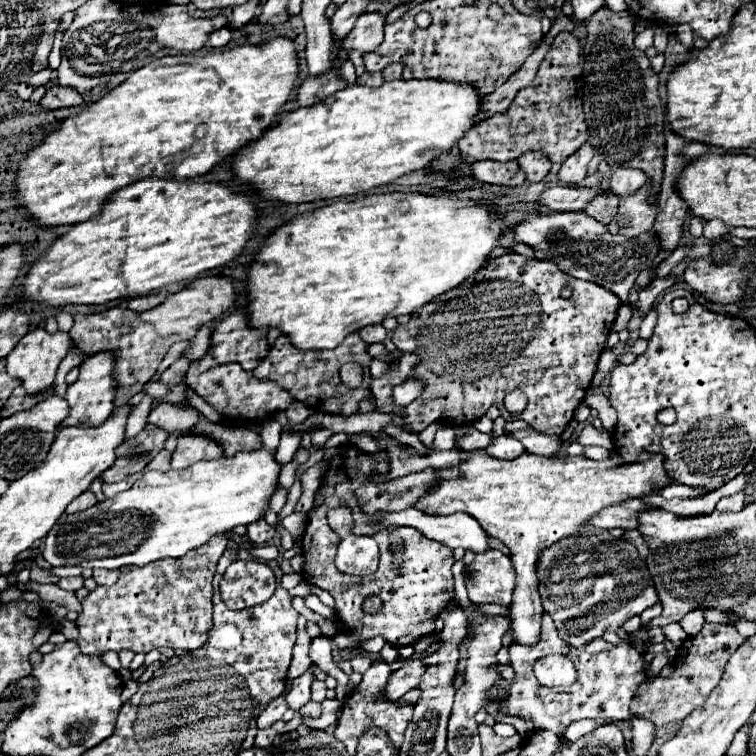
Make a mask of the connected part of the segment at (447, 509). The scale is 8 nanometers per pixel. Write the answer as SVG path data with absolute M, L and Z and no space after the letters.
M469 453L457 467L451 469L437 469L433 481L439 485L437 491L425 495L415 503L415 509L423 513L433 513L433 515L451 515L457 511L463 511L479 521L483 531L487 535L493 535L501 539L507 549L511 551L511 561L515 567L515 591L513 591L513 601L511 601L511 625L509 631L513 633L511 643L521 643L521 645L533 645L539 641L541 635L541 599L537 593L537 575L535 575L535 563L539 559L539 553L553 543L557 543L561 537L573 535L577 529L587 525L589 517L599 513L603 507L621 503L631 497L643 497L657 493L659 487L671 483L667 479L667 473L663 471L663 459L659 455L641 455L639 463L631 465L621 465L621 467L603 467L597 461L591 461L587 457L555 457L555 459L545 459L541 455L531 455L523 453L521 457L513 461L499 461L487 453Z

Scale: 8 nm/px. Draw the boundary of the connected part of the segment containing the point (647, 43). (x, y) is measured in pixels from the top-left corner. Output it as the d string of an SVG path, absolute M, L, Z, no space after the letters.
M648 23L648 27L634 39L634 45L636 49L645 51L647 48L653 46L654 41L654 29L651 23Z

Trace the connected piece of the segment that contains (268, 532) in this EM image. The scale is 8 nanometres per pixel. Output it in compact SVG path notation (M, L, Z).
M259 519L259 521L251 523L251 527L247 527L247 535L249 535L249 539L251 539L253 543L263 545L263 543L267 543L267 541L275 535L275 527L267 525L265 519Z

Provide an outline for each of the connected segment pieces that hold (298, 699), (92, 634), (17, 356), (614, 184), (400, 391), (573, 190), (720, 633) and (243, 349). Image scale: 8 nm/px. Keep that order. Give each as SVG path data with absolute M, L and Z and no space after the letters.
M313 665L305 675L297 677L297 679L291 683L291 689L289 689L287 697L285 697L289 709L299 711L299 709L311 699L311 691L309 691L309 687L311 687L311 681L315 679L315 677L313 677L313 669L315 669L315 665Z
M161 559L159 563L149 563L144 567L123 567L121 577L111 587L97 587L85 601L85 613L79 615L79 647L85 655L103 655L107 651L131 649L133 653L149 653L157 647L171 647L193 651L207 643L209 631L213 629L211 619L211 581L215 569L191 569L191 573L171 573L171 559Z
M33 329L29 331L17 345L15 349L7 355L7 373L15 379L21 379L27 395L39 395L47 389L51 389L55 381L55 371L59 363L65 359L65 355L71 349L71 339L67 333L57 331L57 333L47 333L45 329Z
M619 167L611 177L611 191L619 197L627 197L637 193L645 185L645 181L647 181L647 175L643 171Z
M407 379L405 383L401 383L399 387L395 387L395 391L393 391L393 399L395 399L395 403L399 403L399 405L407 405L407 403L411 403L412 400L418 398L423 390L423 381L421 379Z
M551 187L541 193L539 205L549 207L551 211L583 211L595 195L599 195L599 191L591 187Z
M707 623L703 629L713 629L713 631L701 631L695 637L687 637L681 649L683 651L683 659L675 661L675 671L671 677L651 677L645 679L633 701L631 701L631 715L637 717L645 717L655 725L655 741L653 747L661 747L667 739L671 739L671 735L675 735L675 731L679 731L683 719L695 709L699 707L699 703L703 703L703 699L707 699L707 695L719 685L721 675L723 675L723 667L727 665L731 653L745 641L745 637L741 637L737 633L735 627L731 625L715 625L715 623Z
M245 311L229 315L213 329L211 355L217 363L239 363L245 371L253 371L267 351L267 333L251 329Z

